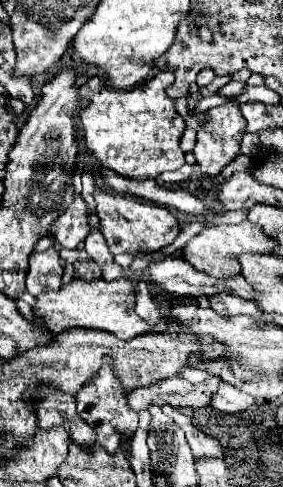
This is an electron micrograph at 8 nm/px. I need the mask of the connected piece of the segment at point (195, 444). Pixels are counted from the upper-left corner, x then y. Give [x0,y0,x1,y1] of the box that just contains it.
[162,405,224,458]

